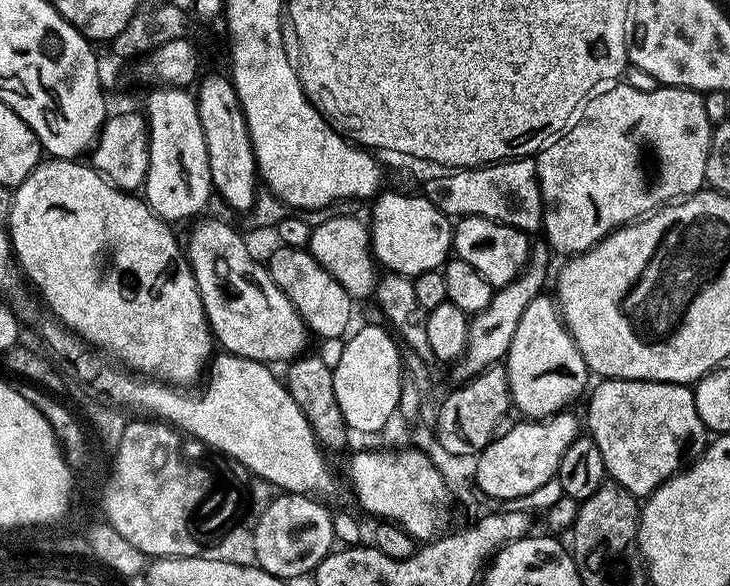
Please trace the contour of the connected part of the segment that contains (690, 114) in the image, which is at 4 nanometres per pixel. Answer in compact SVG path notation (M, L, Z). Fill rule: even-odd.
M624 83L601 87L589 96L572 123L535 153L536 177L544 199L543 239L553 253L561 252L561 257L589 252L617 228L705 187L706 158L714 125L706 118L703 95L693 88L667 86L652 86L647 92Z

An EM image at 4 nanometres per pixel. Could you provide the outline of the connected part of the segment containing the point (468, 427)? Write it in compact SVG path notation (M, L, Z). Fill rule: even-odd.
M498 363L493 368L487 368L479 376L474 376L463 381L461 388L456 388L440 404L436 412L436 424L434 431L438 442L443 449L453 454L472 454L479 456L484 447L494 438L494 426L502 417L509 415L512 395L510 394L510 382L508 381L508 369L503 363Z

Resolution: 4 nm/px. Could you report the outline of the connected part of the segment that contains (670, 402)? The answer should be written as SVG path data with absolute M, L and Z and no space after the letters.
M607 378L599 381L600 385L596 389L591 389L592 397L588 400L588 420L586 416L586 432L592 437L592 441L598 446L598 450L602 450L602 458L604 459L605 473L611 479L615 480L626 490L630 490L630 494L637 498L648 497L653 490L662 482L666 482L670 477L675 476L677 472L685 467L686 461L691 462L704 451L706 447L706 429L702 418L698 418L698 406L696 405L696 394L691 387L682 384L659 384L656 380L609 380Z

